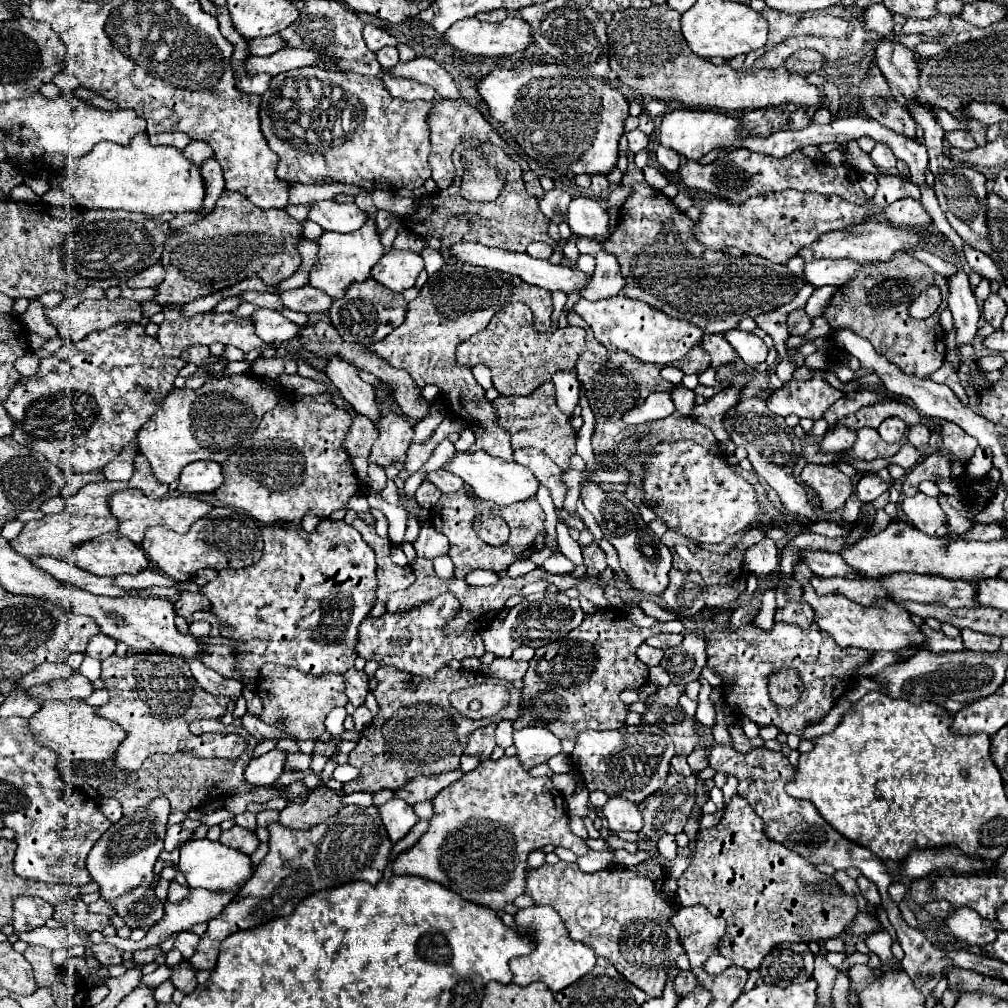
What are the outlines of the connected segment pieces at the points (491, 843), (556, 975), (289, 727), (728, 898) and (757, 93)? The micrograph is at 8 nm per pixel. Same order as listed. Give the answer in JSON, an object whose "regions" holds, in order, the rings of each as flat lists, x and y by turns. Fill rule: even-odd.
{"regions":[[[502,757,502,759,498,759,498,761,490,761,490,759,482,761,474,771,464,773,464,777,462,777,460,781,456,781,456,783,452,783,450,787,442,789,442,791,432,799,432,807,434,807,434,815,432,815,432,819,430,819,428,831,420,837,420,841,418,841,412,849,408,849,406,853,400,853,400,855,392,861,392,871,394,871,396,875,418,875,418,877,432,879,432,881,436,881,436,883,448,887,450,891,462,895,464,899,468,899,468,901,472,901,472,903,486,905,486,907,496,909,496,911,502,911,506,903,514,901,518,895,524,893,524,887,526,887,526,857,528,857,530,851,536,851,536,849,540,849,540,847,544,847,544,845,554,845,554,847,560,845,560,847,566,847,566,849,574,851,576,855,586,855,586,853,588,853,586,841,580,839,580,837,576,837,576,835,570,831,570,825,568,825,570,819,568,819,568,815,566,815,566,809,564,809,564,797,562,797,562,793,552,785,552,779,548,779,548,777,542,777,542,779,540,779,540,777,532,777,528,771,522,769,522,765,518,765,518,759,516,759,516,757]],[[536,905,536,907,520,909,516,913,516,925,530,927,534,931,534,933,530,933,530,937,536,943,534,953,530,953,528,957,520,957,520,959,510,961,510,971,514,975,516,985,526,987,534,981,542,981,548,985,548,989,552,993,558,993,594,969,594,965,596,965,594,951,590,947,586,947,584,943,570,939,566,925,562,923,560,915,552,907,538,907]],[[264,665,258,679,258,697,262,699,264,711,260,719,268,725,276,725,278,721,284,723,288,737,296,741,314,741,313,752,324,757,332,757,337,748,320,741,320,735,326,731,324,717,330,709,346,705,346,693,344,693,344,677,336,673,324,673,322,677,310,677,308,673,302,673,298,669,286,669,278,665]],[[734,795,724,807,720,823,712,829,698,831,696,849,690,867,678,879,678,901,682,905,704,905,712,915,726,919,726,933,716,945,718,953,732,959,742,969,758,969,766,953,782,941,818,941,830,939,844,931,844,927,858,915,856,899,846,895,842,887,824,873,818,873,804,857,770,841,764,833,764,823,742,795]],[[668,5,616,11,608,23,608,47,610,69,618,75,618,79,638,93,650,95,658,101,678,101,688,107,728,111,766,109,784,103,802,107,828,107,828,101,820,105,818,87,810,85,796,73,788,73,782,67,744,73,732,69,730,65,714,65,708,59,694,55,680,33,680,13],[656,71,666,71,666,75,658,75]]]}

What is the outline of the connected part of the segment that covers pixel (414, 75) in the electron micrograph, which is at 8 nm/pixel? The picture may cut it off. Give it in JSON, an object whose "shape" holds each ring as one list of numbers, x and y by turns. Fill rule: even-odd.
{"shape":[[416,57,408,63,398,63,394,69,382,69,382,73,392,73,400,77,408,77,420,83,426,83,436,89,440,97,460,97,460,91,454,85,454,79,432,59]]}

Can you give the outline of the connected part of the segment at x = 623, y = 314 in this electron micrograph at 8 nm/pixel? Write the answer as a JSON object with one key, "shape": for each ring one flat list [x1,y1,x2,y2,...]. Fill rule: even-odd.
{"shape":[[624,295,610,297,606,301,586,301,580,299,574,309,592,329,598,343,602,343,610,351,624,351,632,355,636,361,656,363,656,365,672,365,682,359,692,347,702,339,702,329,690,325,688,321,668,317,666,313,646,305,644,301,636,301]]}

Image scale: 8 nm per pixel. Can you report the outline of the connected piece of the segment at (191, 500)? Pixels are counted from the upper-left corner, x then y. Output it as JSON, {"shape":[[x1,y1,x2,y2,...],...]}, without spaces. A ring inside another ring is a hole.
{"shape":[[124,489,124,491,116,491,108,497,108,507,110,513,118,519,118,529,116,535,118,537,126,537,132,543,140,545,142,541,142,531,146,531,148,527,154,525,166,525,176,533,186,533,194,521,198,521,200,517,204,517,212,505,208,505,206,501,200,501,196,497,190,495,178,495,178,497,166,497,166,499,150,499,144,497,138,489]]}

